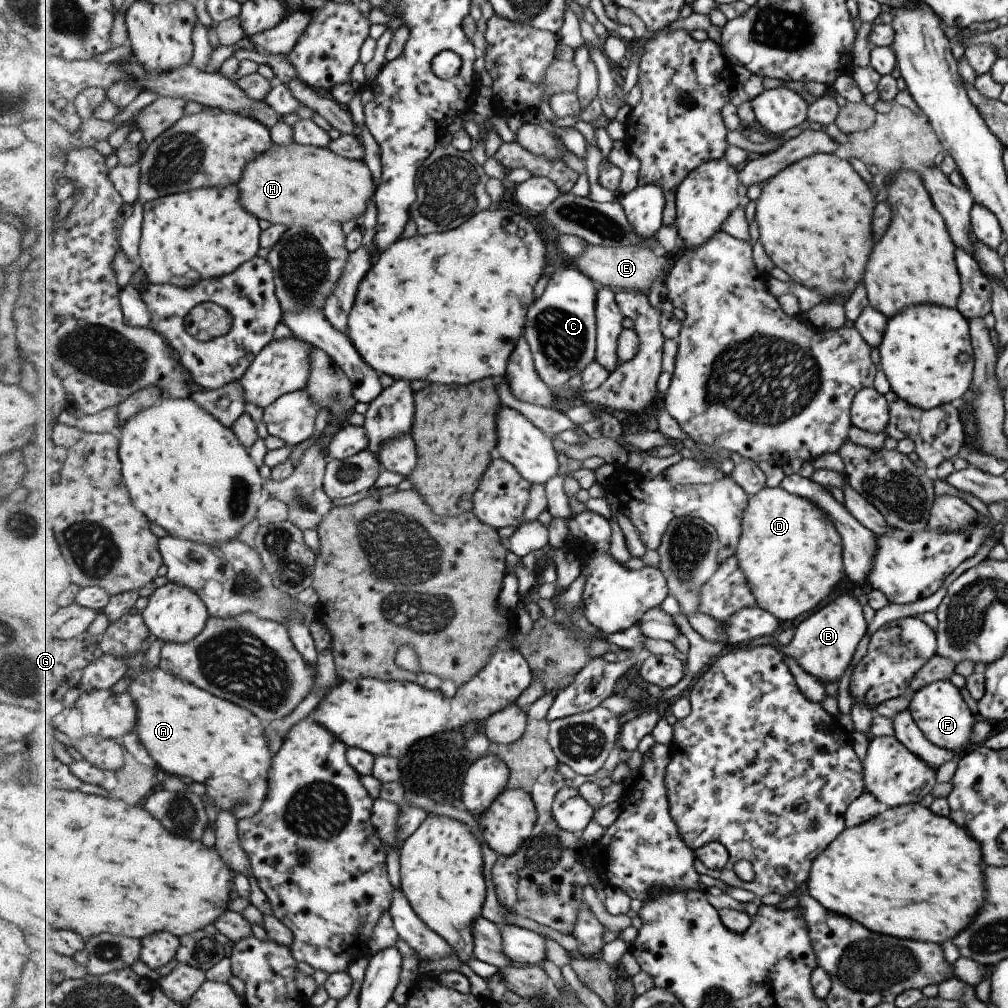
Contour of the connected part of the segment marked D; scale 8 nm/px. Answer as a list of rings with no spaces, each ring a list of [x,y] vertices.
[[[764,488],[750,498],[750,506],[744,514],[744,536],[738,546],[738,560],[746,572],[752,592],[759,606],[778,616],[784,622],[796,622],[800,616],[814,612],[822,600],[826,600],[846,576],[843,558],[843,542],[832,517],[820,510],[814,502],[778,488]]]

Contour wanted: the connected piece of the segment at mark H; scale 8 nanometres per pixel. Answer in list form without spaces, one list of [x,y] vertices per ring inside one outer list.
[[[295,143],[290,146],[274,144],[266,154],[258,156],[254,162],[248,164],[239,188],[248,212],[252,212],[260,219],[270,221],[273,225],[282,224],[291,228],[298,224],[312,226],[316,222],[327,220],[346,224],[354,218],[361,224],[370,202],[375,199],[378,192],[378,184],[375,188],[374,186],[374,174],[366,162],[340,156],[330,148]]]

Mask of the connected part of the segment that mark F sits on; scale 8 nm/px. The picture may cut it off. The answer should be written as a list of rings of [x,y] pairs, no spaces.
[[[936,680],[936,682],[930,682],[928,686],[920,688],[912,696],[912,702],[908,708],[912,719],[924,737],[935,746],[952,750],[957,757],[973,747],[970,745],[970,736],[972,736],[972,728],[974,728],[978,716],[972,714],[960,689],[956,688],[950,680]]]

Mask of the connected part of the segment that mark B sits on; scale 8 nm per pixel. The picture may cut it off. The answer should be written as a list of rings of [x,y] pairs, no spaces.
[[[840,592],[840,594],[836,596],[836,600],[832,600],[830,604],[824,604],[824,608],[820,608],[818,612],[814,612],[812,616],[808,616],[806,620],[797,625],[796,634],[788,645],[779,644],[773,636],[762,636],[762,638],[750,640],[746,648],[750,650],[750,648],[774,644],[786,656],[798,660],[804,666],[804,672],[812,674],[822,684],[838,682],[842,674],[846,672],[846,668],[850,666],[858,642],[864,638],[868,630],[864,614],[862,614],[862,606],[852,596],[848,596],[848,592]]]

